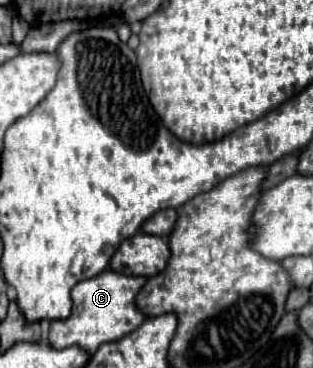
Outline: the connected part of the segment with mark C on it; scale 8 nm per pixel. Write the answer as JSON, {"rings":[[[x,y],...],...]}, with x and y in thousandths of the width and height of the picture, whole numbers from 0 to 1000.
{"rings":[[[335,734],[310,745],[304,755],[252,766],[227,788],[233,810],[233,848],[214,870],[176,870],[163,875],[157,924],[176,946],[214,946],[252,935],[278,957],[304,957],[329,929],[367,929],[393,918],[399,908],[444,891],[463,870],[463,853],[438,837],[431,804],[457,783],[463,755],[457,750],[399,750],[361,734]]]}

